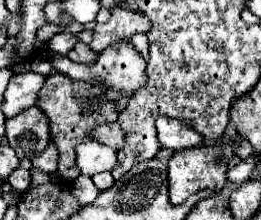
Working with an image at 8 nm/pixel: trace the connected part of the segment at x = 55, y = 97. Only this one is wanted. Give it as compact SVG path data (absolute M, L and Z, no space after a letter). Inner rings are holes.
M60 72L50 74L46 78L46 84L40 90L38 106L46 112L46 116L50 120L50 134L60 152L58 172L64 180L76 180L80 176L80 168L76 166L76 146L90 142L94 130L100 124L110 124L110 122L116 122L116 118L118 118L116 102L104 100L106 90L108 90L108 86L104 86L104 84L78 82Z

